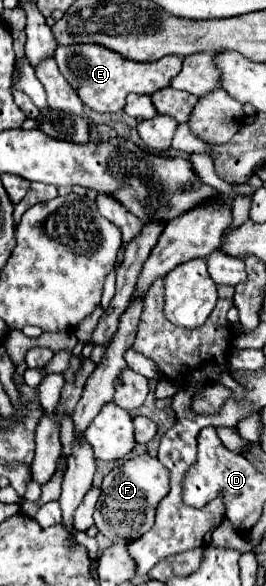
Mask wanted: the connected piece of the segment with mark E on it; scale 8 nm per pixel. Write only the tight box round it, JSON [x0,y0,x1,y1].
[55,44,183,112]

